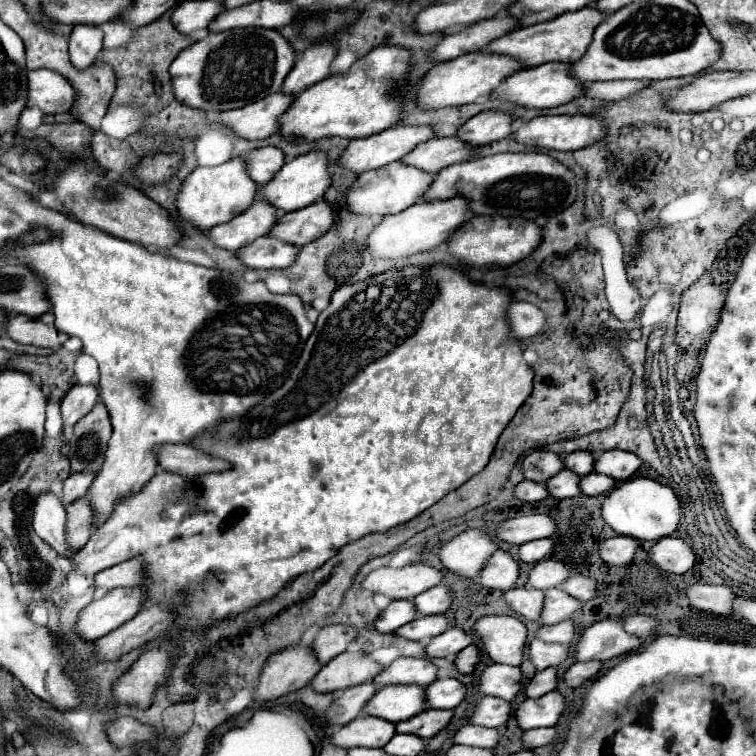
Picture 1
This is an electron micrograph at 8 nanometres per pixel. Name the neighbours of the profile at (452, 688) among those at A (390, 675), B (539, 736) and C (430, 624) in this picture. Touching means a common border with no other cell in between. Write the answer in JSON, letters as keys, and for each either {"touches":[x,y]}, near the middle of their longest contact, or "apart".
{"A":{"touches":[432,682]},"B":"apart","C":"apart"}

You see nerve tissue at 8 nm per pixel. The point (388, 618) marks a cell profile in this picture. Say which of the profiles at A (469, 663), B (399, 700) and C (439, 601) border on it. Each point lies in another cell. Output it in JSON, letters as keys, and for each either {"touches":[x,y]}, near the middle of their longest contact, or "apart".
{"A":"apart","B":"apart","C":{"touches":[415,607]}}

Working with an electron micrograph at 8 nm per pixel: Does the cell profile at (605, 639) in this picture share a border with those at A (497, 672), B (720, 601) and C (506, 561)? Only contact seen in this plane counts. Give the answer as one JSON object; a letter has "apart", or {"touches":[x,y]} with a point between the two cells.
{"A":"apart","B":"apart","C":"apart"}

